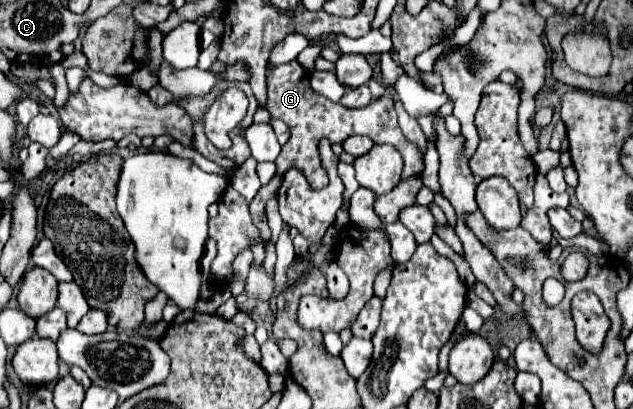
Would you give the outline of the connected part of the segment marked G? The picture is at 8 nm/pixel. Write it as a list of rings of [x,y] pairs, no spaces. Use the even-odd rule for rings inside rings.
[[[292,61],[286,67],[276,67],[268,73],[268,107],[266,109],[274,119],[280,119],[290,127],[290,141],[282,147],[282,151],[276,159],[278,175],[284,175],[290,167],[302,169],[304,175],[308,175],[308,181],[312,181],[312,185],[326,187],[329,179],[326,177],[326,171],[322,169],[319,157],[320,139],[326,137],[326,139],[338,143],[338,141],[348,139],[350,135],[368,135],[376,145],[392,145],[394,149],[398,149],[404,159],[402,179],[420,175],[420,171],[424,169],[422,155],[416,149],[416,145],[406,141],[406,137],[402,135],[398,121],[396,121],[394,101],[390,95],[384,95],[378,101],[372,101],[364,109],[348,109],[340,103],[332,103],[332,101],[324,99],[322,95],[316,95],[310,87],[308,77],[310,77],[308,71],[298,61]]]

